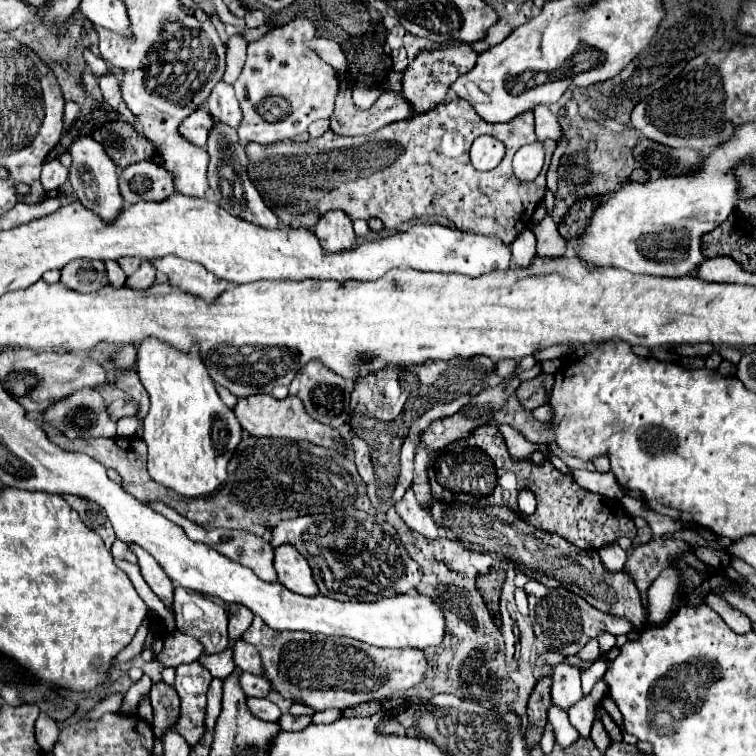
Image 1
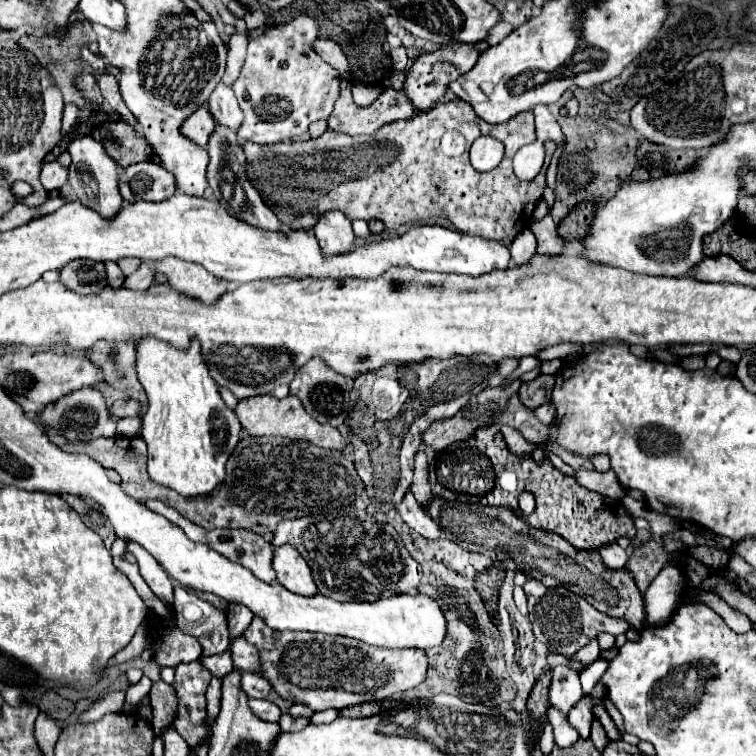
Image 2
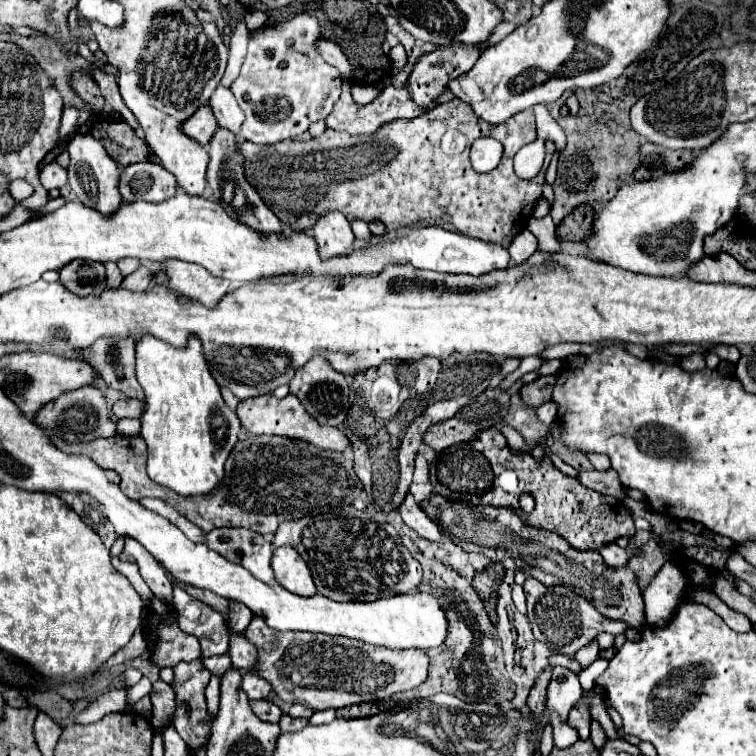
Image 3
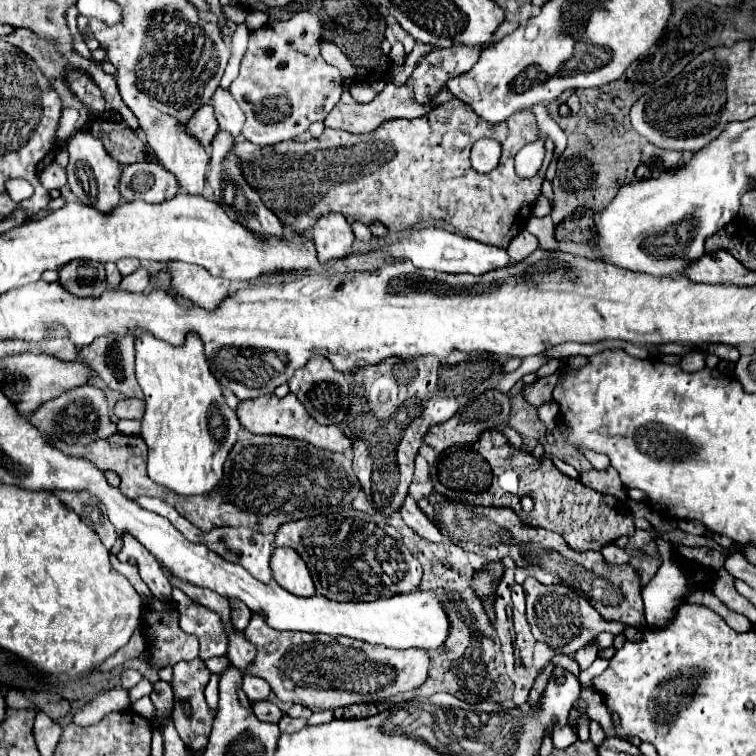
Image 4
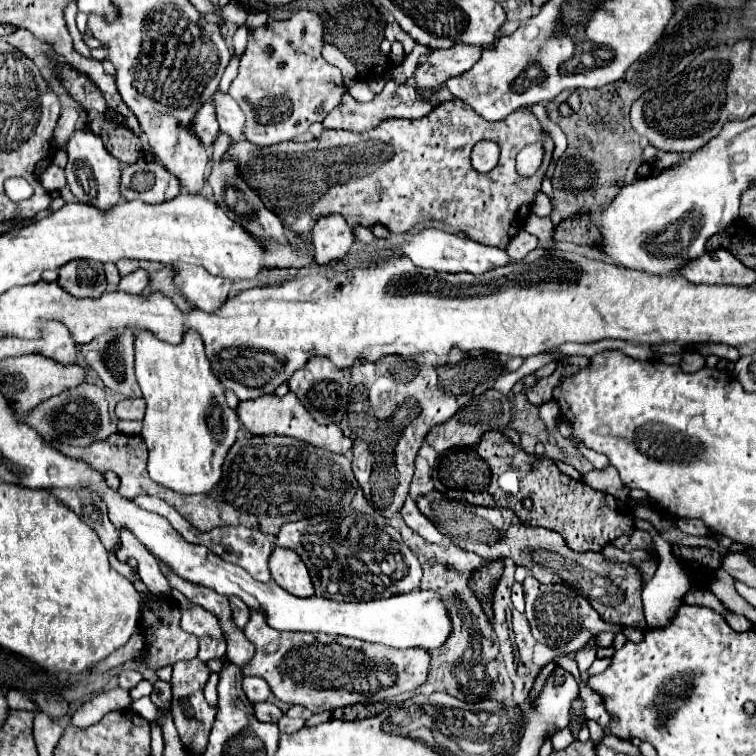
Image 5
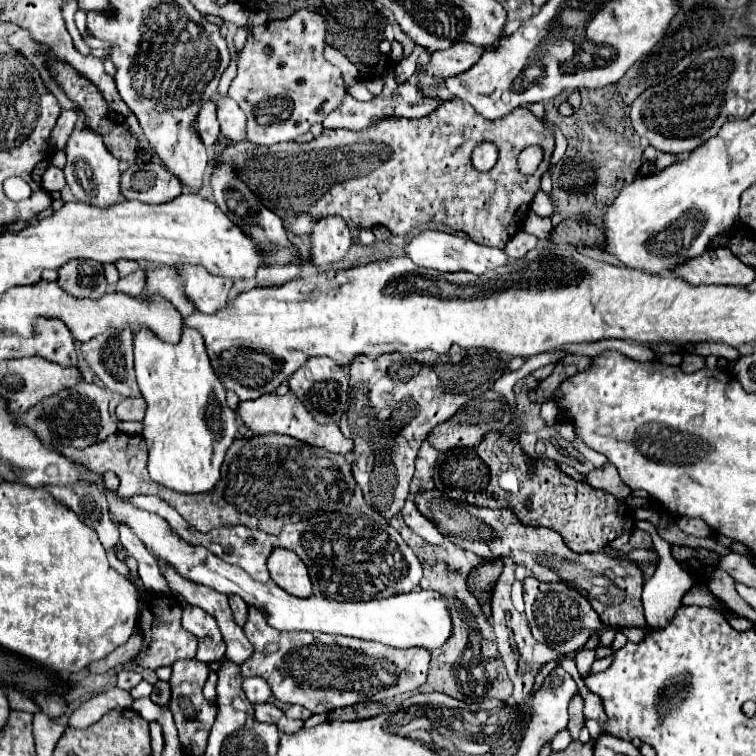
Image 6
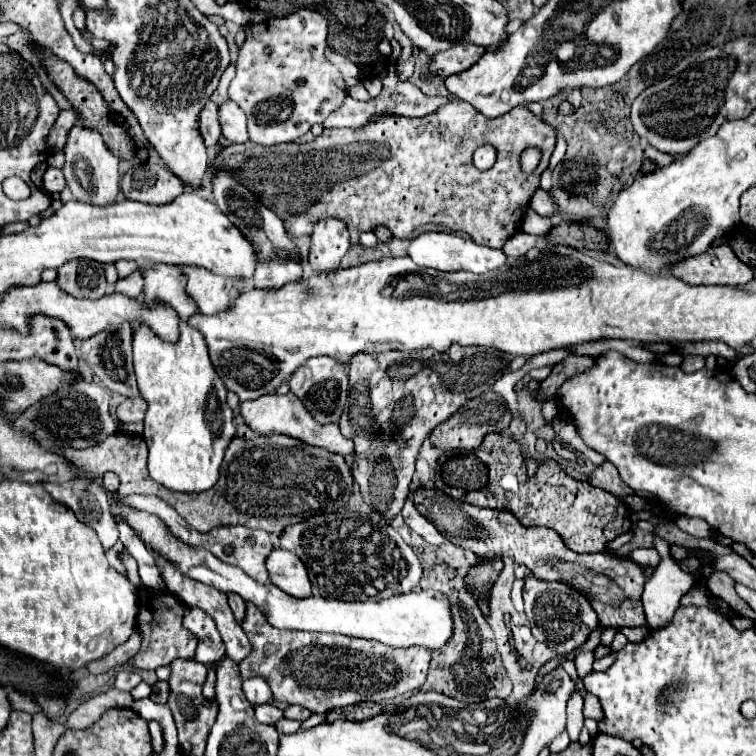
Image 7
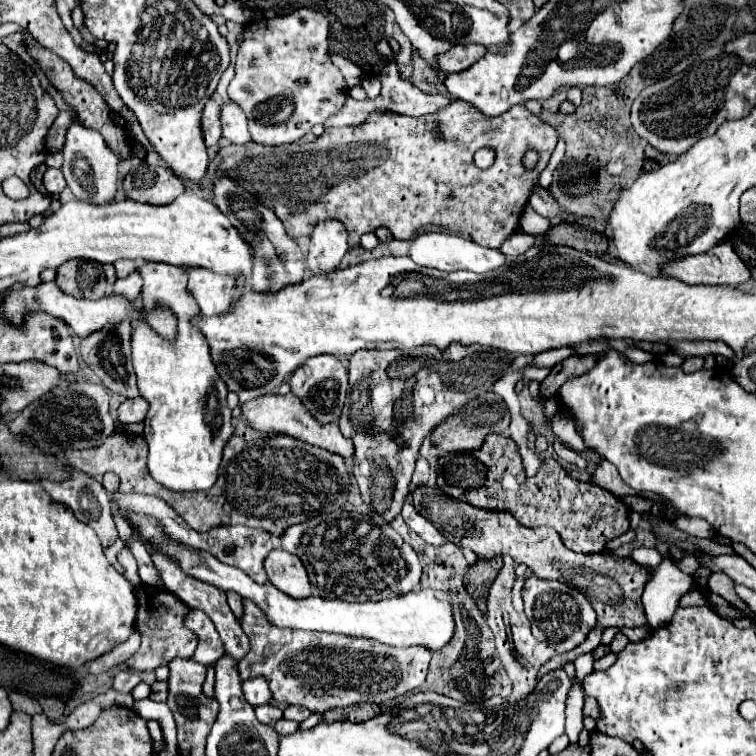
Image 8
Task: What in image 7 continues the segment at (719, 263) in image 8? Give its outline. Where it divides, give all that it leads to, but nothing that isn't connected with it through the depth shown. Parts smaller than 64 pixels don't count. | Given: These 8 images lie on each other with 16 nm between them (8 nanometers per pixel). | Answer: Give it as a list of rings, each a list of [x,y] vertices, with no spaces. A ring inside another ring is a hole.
[[[714,246],[696,258],[674,264],[670,272],[688,284],[740,286],[754,280],[754,270],[740,262],[730,246]]]

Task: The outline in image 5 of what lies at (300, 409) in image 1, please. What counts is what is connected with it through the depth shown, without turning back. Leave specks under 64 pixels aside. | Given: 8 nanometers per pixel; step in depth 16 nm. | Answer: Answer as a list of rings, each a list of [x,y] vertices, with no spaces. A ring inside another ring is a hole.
[[[288,392],[286,396],[278,398],[276,394],[266,394],[260,396],[256,400],[244,400],[238,404],[236,408],[240,422],[252,432],[252,434],[280,434],[280,436],[290,436],[296,440],[304,440],[316,448],[326,448],[332,452],[348,452],[352,448],[352,440],[346,438],[342,434],[342,430],[336,424],[330,426],[322,426],[316,424],[316,420],[312,420],[312,416],[308,416],[306,408],[300,404],[300,400],[296,400],[296,396],[292,396],[292,392]]]

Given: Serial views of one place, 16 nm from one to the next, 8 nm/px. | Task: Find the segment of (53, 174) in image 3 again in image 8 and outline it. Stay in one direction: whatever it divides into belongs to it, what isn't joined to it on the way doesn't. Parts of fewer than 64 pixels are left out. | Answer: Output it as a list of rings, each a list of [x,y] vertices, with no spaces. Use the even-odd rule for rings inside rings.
[[[48,168],[42,182],[44,182],[44,188],[48,190],[48,194],[52,194],[52,196],[60,194],[64,190],[64,186],[66,186],[66,180],[64,180],[62,172],[56,170],[56,168]]]

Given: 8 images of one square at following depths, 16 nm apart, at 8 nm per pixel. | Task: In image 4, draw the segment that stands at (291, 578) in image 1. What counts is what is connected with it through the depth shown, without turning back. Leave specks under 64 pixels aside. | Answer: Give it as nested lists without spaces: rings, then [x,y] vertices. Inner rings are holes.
[[[276,548],[270,560],[274,580],[296,596],[312,596],[316,592],[308,566],[292,548]]]

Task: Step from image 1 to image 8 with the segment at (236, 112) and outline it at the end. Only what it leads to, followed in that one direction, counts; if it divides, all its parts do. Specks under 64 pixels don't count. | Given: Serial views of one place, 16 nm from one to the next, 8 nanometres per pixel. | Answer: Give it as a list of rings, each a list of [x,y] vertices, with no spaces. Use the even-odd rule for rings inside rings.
[[[224,102],[220,108],[220,122],[222,122],[222,136],[234,144],[246,144],[250,140],[246,116],[236,102]]]

